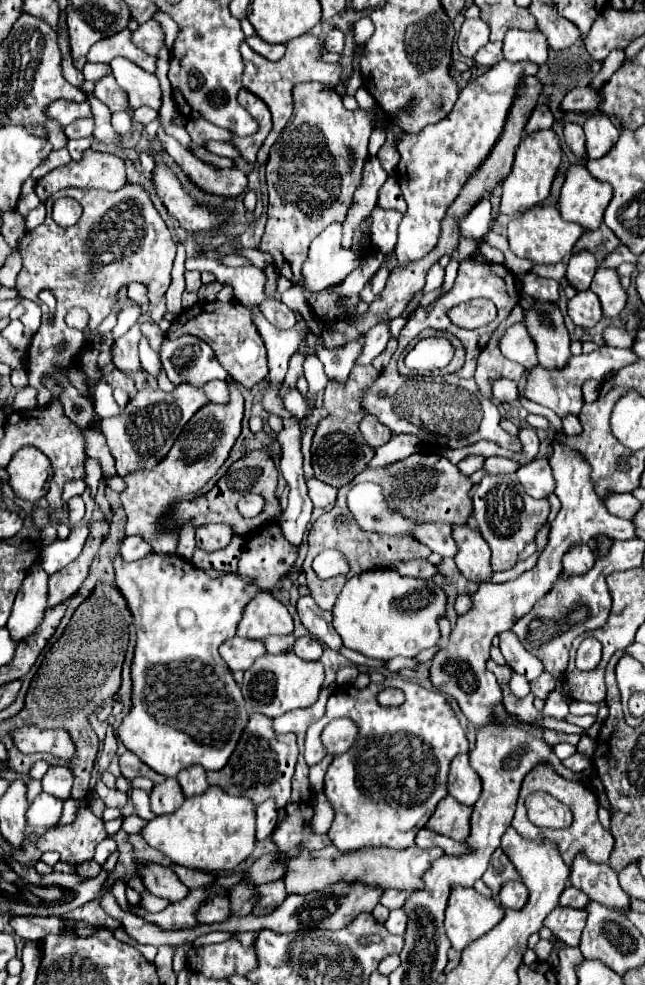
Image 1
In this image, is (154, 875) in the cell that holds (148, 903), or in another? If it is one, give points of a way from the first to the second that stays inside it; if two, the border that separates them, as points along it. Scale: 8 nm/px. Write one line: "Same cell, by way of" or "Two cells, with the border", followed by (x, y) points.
Two cells, with the border (148, 892), (150, 892), (152, 895), (155, 895), (156, 897), (167, 899), (169, 901), (169, 904)

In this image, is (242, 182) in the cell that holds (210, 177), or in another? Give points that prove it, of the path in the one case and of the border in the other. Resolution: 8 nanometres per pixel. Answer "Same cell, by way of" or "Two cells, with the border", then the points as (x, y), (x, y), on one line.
Same cell, by way of (223, 182)

